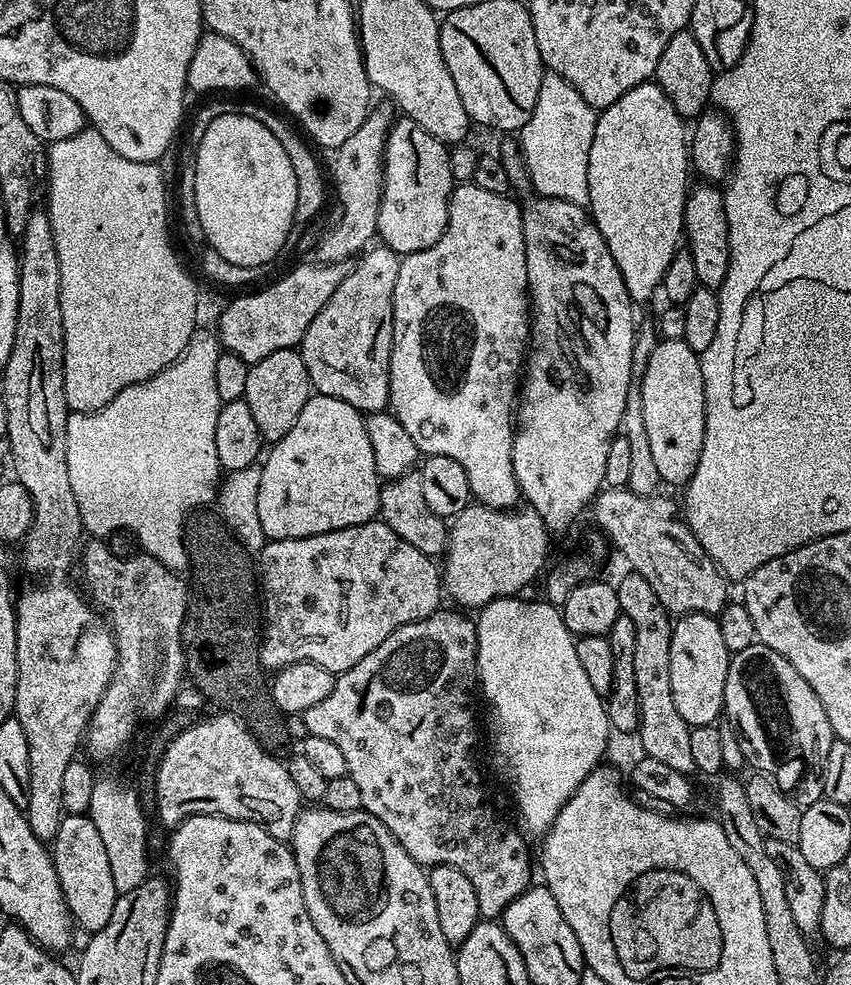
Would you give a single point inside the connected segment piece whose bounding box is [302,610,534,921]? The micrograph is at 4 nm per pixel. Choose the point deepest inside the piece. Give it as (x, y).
(403, 718)

